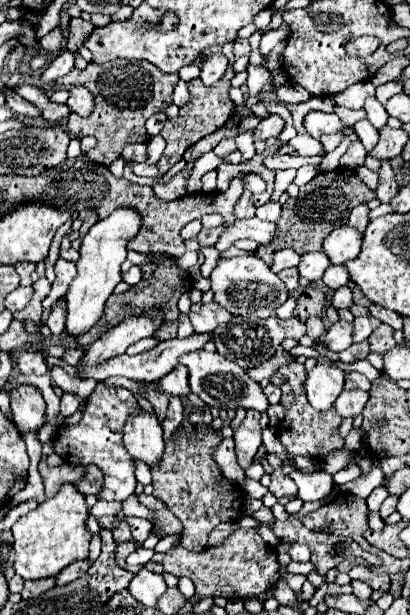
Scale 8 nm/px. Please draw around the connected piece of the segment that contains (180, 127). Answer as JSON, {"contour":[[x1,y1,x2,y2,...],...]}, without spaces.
{"contour":[[226,43,226,45,222,47,222,53,224,53,224,55,228,57,228,61,230,61,230,67,228,67,224,79,220,79,220,83,214,83,212,87,206,87,200,79,190,81,190,83,188,83,190,103,180,109,180,115,178,115,176,119,168,119,166,125,164,125,164,129,162,129,162,133,160,133,160,135,166,139,166,143,168,143,168,145,166,145,166,151,164,151,164,155,162,155,162,159,160,159,158,165,156,165,162,175,168,173,174,163,182,161,182,157,184,157,184,153,186,153,188,147,192,147,192,145,194,145,196,141,200,141,202,137,214,133,216,129,220,129,220,127,230,119,230,115,232,115,234,103,232,103,232,99,228,97,230,79,234,77,234,71,232,71,232,61,234,61,232,43]]}

